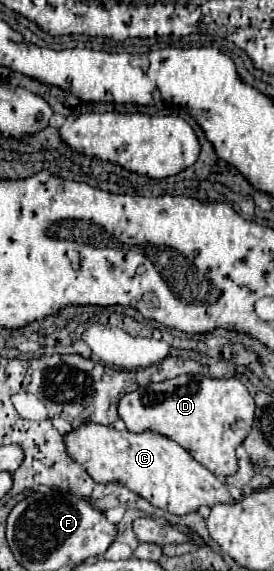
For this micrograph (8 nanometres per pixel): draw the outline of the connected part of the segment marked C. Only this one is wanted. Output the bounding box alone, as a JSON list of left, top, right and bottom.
[65,422,235,516]

